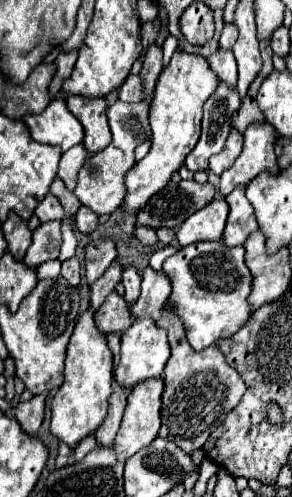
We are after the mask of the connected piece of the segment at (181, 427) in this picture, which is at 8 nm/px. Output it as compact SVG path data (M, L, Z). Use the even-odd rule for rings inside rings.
M167 300L165 312L161 312L157 324L169 332L171 344L171 358L163 370L165 392L159 436L165 440L173 440L183 452L191 454L193 450L203 448L209 434L215 428L219 428L225 416L231 412L231 408L235 408L241 402L247 386L237 374L237 370L225 362L225 356L217 346L209 346L201 352L195 352L189 346L185 338L185 326L181 324L181 318L177 318L177 314L173 312L171 300Z

